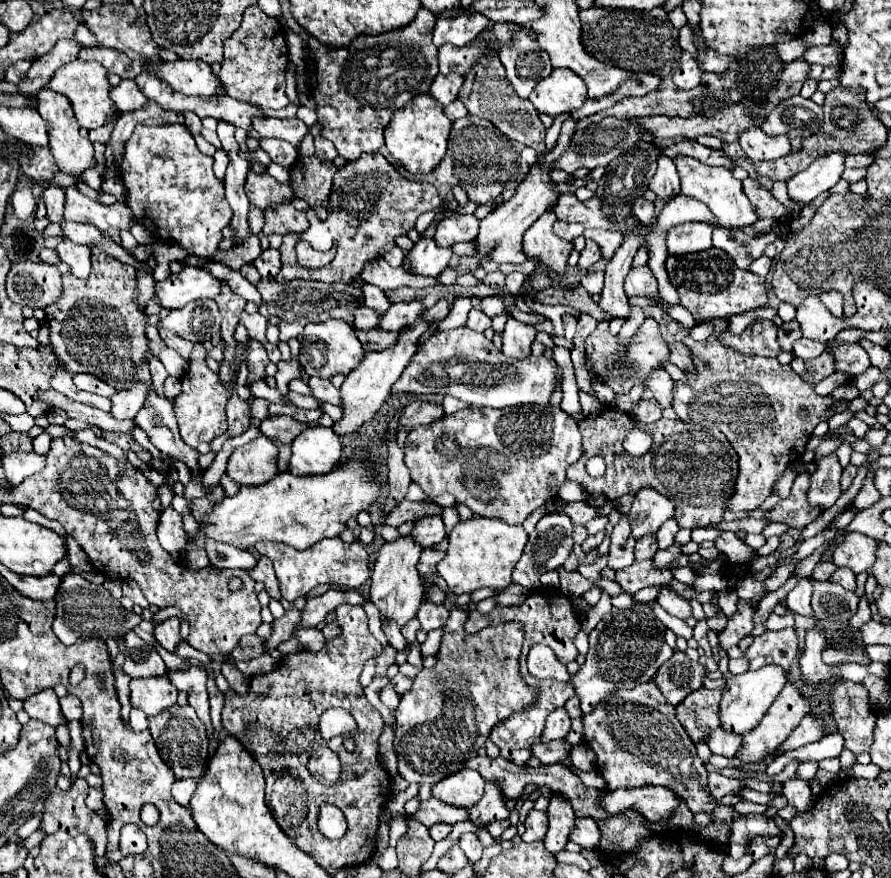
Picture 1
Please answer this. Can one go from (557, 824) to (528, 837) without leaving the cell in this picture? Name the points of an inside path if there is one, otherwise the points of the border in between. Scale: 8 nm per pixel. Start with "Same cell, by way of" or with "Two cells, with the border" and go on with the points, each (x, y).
Two cells, with the border (543, 841), (544, 837), (546, 836), (548, 828), (548, 816), (546, 812)

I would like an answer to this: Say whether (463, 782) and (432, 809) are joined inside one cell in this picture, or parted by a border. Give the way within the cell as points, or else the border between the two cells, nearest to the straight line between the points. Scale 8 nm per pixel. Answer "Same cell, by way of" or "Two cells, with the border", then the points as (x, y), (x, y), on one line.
Two cells, with the border (433, 798), (439, 799), (440, 801), (443, 801), (444, 803), (451, 805), (452, 807), (459, 807), (463, 810), (469, 810)

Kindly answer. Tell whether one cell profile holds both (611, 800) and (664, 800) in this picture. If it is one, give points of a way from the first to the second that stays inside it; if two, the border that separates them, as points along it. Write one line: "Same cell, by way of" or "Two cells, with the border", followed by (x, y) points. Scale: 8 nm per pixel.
Same cell, by way of (641, 800)

